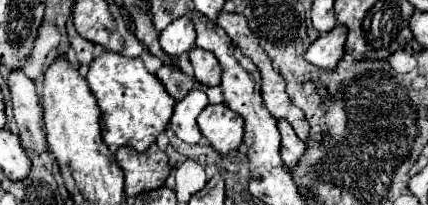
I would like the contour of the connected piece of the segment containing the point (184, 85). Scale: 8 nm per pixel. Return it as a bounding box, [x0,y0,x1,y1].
[156,65,195,101]

